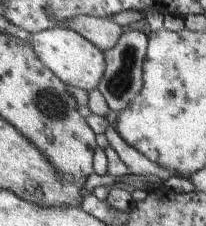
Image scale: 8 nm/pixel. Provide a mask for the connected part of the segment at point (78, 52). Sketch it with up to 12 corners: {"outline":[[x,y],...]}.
{"outline":[[67,27],[31,35],[36,56],[63,83],[90,92],[107,59]]}

